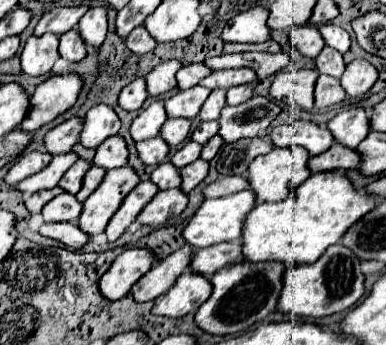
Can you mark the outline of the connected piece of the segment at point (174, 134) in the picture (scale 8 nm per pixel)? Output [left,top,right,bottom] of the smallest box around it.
[160,119,192,149]

